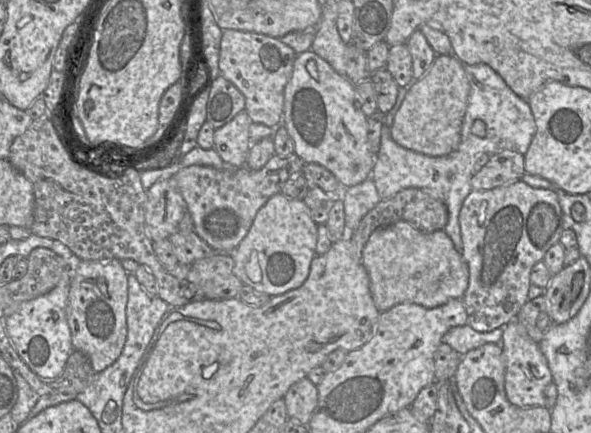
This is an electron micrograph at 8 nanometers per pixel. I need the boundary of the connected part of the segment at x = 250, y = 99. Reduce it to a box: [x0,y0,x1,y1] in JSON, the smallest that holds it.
[219,29,296,128]

